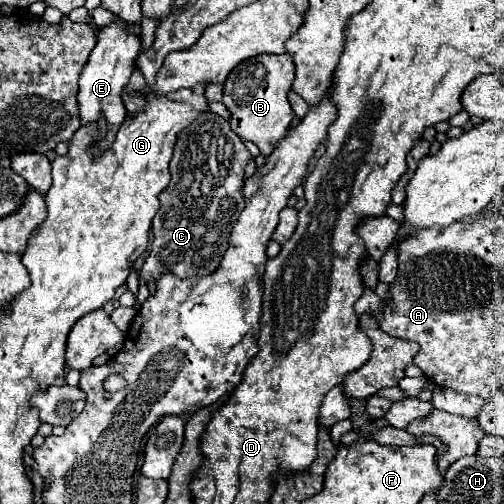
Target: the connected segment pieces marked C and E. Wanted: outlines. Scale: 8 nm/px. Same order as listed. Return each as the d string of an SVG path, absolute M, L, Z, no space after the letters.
M214 113L200 115L178 135L170 161L172 181L160 193L160 211L152 219L152 251L140 279L152 281L168 271L184 279L212 273L218 267L228 247L232 223L244 209L244 169L250 159L250 151L230 129L230 123Z
M114 17L114 21L98 31L98 43L90 53L90 59L80 75L80 91L78 91L78 105L80 105L80 117L82 125L96 121L100 115L108 121L108 137L94 149L94 153L104 151L112 145L114 135L124 121L124 103L122 103L122 91L134 71L134 61L138 53L142 51L142 39L140 35L130 31L130 23L120 23L120 19Z

